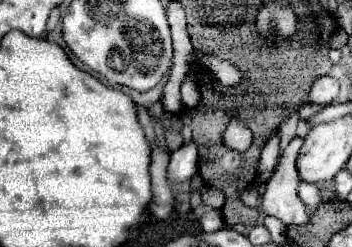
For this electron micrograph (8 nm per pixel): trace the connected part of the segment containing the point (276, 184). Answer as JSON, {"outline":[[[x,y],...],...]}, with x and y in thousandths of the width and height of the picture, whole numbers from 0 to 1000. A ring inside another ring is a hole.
{"outline":[[[835,555],[824,587],[790,644],[790,676],[756,741],[756,781],[744,789],[744,854],[756,870],[790,879],[813,911],[858,911],[875,895],[869,830],[847,798],[847,611],[864,567]]]}

